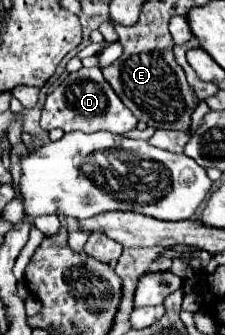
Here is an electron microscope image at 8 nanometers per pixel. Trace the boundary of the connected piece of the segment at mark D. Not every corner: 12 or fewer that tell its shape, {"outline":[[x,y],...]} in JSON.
{"outline":[[99,68],[71,72],[47,96],[41,128],[137,126]]}

